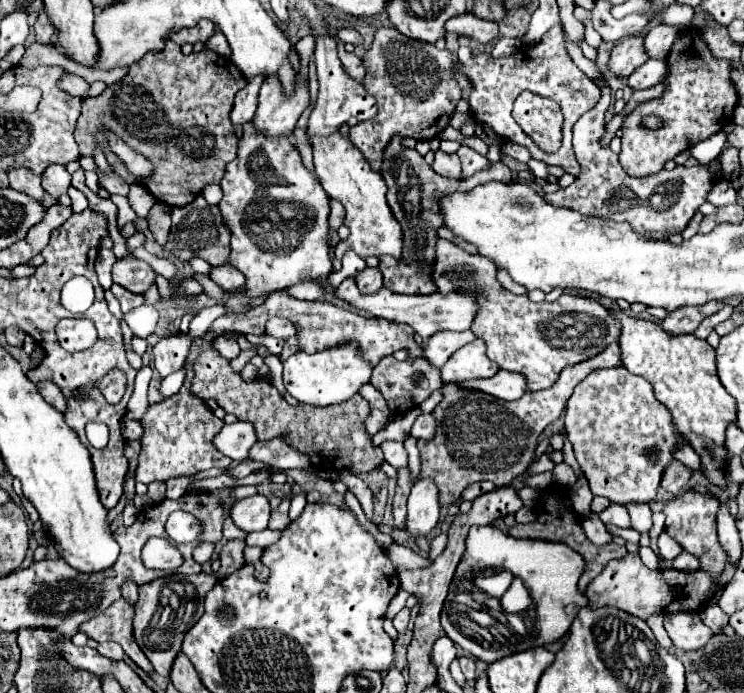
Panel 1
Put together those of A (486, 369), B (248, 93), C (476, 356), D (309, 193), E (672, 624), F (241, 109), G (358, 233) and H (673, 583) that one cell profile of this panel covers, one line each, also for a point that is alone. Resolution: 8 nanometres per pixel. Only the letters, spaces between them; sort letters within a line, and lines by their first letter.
A C
B F
D
E
G
H

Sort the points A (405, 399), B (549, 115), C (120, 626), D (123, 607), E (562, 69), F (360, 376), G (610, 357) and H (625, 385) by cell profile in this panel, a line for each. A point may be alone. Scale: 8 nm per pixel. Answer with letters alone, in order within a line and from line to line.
A
B
C D
E
F
G
H

